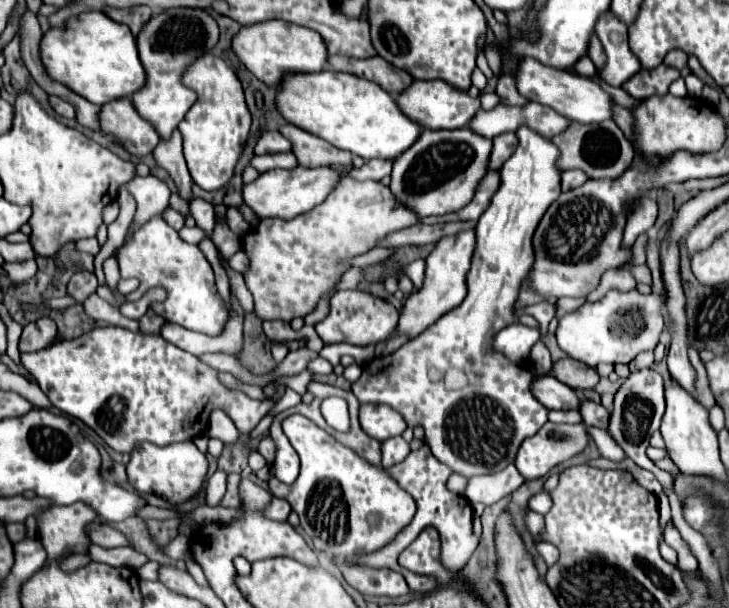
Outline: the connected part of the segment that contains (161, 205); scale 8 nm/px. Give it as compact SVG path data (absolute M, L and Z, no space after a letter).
M137 176L125 186L127 186L127 192L135 198L137 205L135 216L125 237L126 241L133 236L135 230L145 224L145 220L149 220L151 216L159 214L169 206L171 192L167 184L155 176L145 176L145 178Z

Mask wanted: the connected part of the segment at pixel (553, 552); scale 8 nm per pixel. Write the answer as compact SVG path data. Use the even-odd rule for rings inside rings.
M539 542L539 544L537 544L537 552L543 556L543 560L545 560L545 564L547 564L547 566L555 564L555 562L557 562L557 558L559 558L557 548L555 548L553 544L549 544L549 542Z

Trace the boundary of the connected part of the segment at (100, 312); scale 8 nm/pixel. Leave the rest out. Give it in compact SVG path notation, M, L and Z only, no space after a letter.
M97 296L89 298L83 302L83 308L87 312L89 318L93 320L103 320L103 322L109 322L109 324L115 324L115 326L129 326L129 330L139 330L139 322L137 320L129 320L125 318L119 308L115 308L113 304L109 304L107 300L101 300Z

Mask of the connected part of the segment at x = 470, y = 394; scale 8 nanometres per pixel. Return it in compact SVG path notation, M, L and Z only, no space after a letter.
M519 126L515 136L517 148L499 170L501 186L475 226L477 246L471 270L467 274L465 300L455 310L441 316L425 332L403 344L397 352L373 358L369 364L365 364L361 378L351 386L359 402L387 404L405 418L407 426L413 428L415 424L421 424L425 428L427 446L435 458L467 478L501 472L509 462L515 460L521 442L539 432L539 428L547 422L547 408L539 404L531 392L533 374L525 368L513 366L501 354L491 350L495 332L515 322L513 304L517 300L519 286L533 264L531 236L547 206L561 194L561 170L557 166L561 156L559 148L529 126Z

